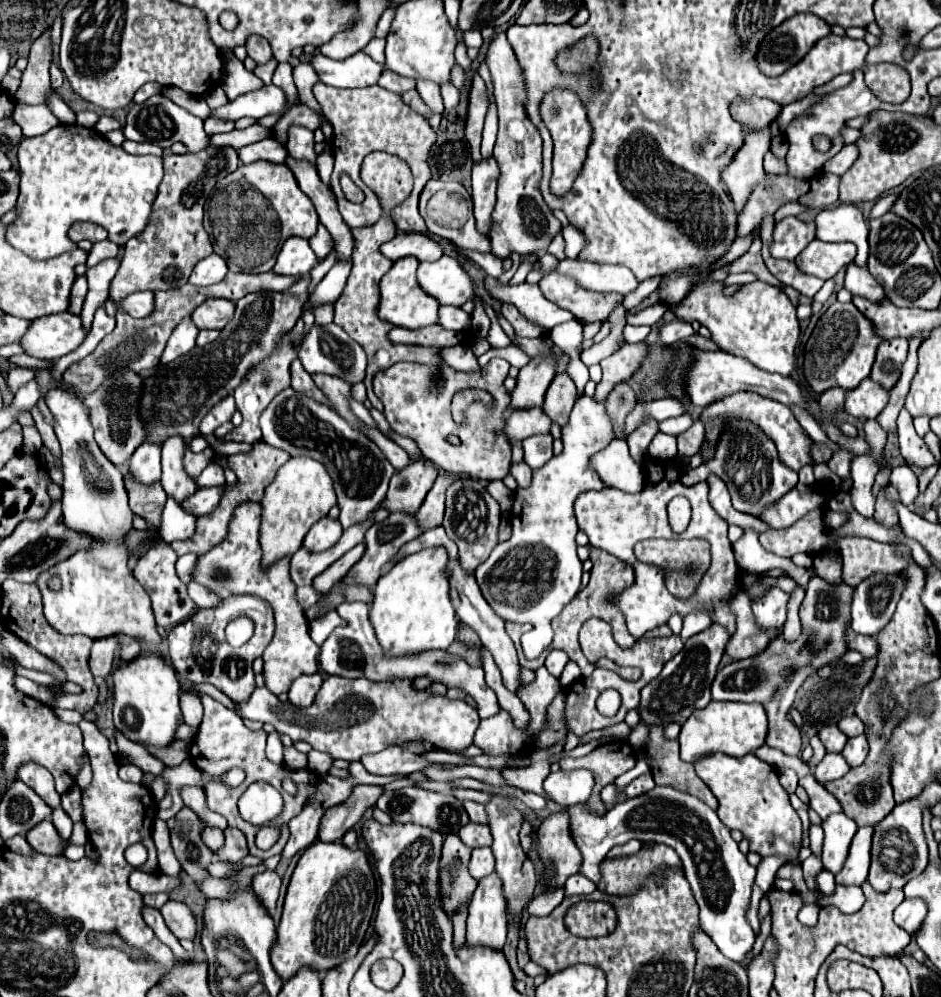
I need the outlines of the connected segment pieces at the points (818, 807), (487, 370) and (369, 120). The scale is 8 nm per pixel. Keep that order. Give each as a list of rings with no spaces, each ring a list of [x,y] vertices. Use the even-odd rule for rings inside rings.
[[[811,773],[801,777],[799,785],[805,787],[805,791],[809,793],[809,801],[811,801],[809,805],[819,813],[821,819],[827,819],[831,813],[841,811],[841,807],[837,805],[837,799],[831,797],[827,789],[821,789],[821,785],[815,781],[815,777]]]
[[[491,359],[481,373],[459,373],[445,371],[443,365],[415,365],[415,363],[395,363],[385,371],[379,371],[373,377],[373,391],[385,405],[385,419],[391,429],[403,437],[409,437],[417,443],[421,453],[431,459],[435,465],[449,473],[467,473],[477,479],[503,479],[509,473],[511,465],[511,443],[505,435],[505,411],[509,409],[509,393],[503,387],[503,381],[509,373],[509,363],[505,359]],[[477,387],[485,389],[495,397],[495,407],[487,409],[481,403],[473,403],[467,409],[467,419],[463,425],[457,425],[451,419],[451,399],[457,391]],[[447,435],[457,435],[461,439],[459,447],[447,443]]]
[[[317,83],[313,87],[313,95],[317,99],[317,103],[321,105],[321,113],[325,115],[325,119],[333,125],[333,157],[335,157],[335,169],[331,175],[331,189],[337,195],[337,203],[339,203],[339,211],[343,215],[343,219],[347,221],[347,225],[353,227],[365,227],[365,225],[373,225],[383,217],[383,207],[379,203],[379,197],[375,191],[371,191],[361,179],[359,179],[359,169],[361,169],[361,161],[367,153],[371,151],[385,151],[385,153],[393,153],[399,159],[403,159],[415,179],[413,191],[411,195],[399,203],[397,207],[393,207],[389,211],[389,217],[395,221],[399,231],[407,231],[407,233],[427,233],[425,221],[419,215],[419,193],[423,191],[423,185],[427,185],[427,181],[431,179],[431,167],[429,167],[429,159],[431,159],[431,147],[435,145],[435,131],[429,127],[427,119],[423,115],[417,115],[415,111],[411,111],[397,93],[391,93],[379,85],[371,85],[371,87],[363,87],[363,89],[337,89],[337,87],[327,87],[323,83]],[[341,173],[349,173],[351,179],[355,181],[357,187],[361,187],[367,195],[367,199],[361,205],[349,203],[339,187],[339,175]]]

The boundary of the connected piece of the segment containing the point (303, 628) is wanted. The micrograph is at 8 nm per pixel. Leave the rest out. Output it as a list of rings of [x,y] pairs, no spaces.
[[[245,501],[235,507],[233,517],[229,521],[227,537],[197,557],[195,569],[191,573],[191,581],[219,593],[219,597],[227,599],[231,595],[255,595],[265,599],[275,613],[275,635],[269,647],[263,653],[263,677],[265,687],[275,693],[287,693],[291,681],[303,673],[315,673],[319,647],[309,637],[309,621],[305,617],[303,607],[295,597],[295,583],[289,577],[289,559],[283,557],[273,565],[261,563],[261,545],[259,545],[259,525],[261,525],[261,505]]]

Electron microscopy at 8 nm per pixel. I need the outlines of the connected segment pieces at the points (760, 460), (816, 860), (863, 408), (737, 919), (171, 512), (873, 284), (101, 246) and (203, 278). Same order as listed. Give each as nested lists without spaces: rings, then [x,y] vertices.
[[[747,421],[733,423],[731,429],[727,429],[727,433],[721,435],[715,457],[697,469],[685,471],[681,475],[681,483],[691,485],[691,483],[705,481],[711,473],[717,475],[719,479],[723,479],[723,483],[727,485],[733,507],[737,511],[749,513],[753,517],[761,517],[765,507],[777,503],[785,493],[789,493],[797,485],[797,473],[791,471],[789,467],[785,467],[777,459],[777,449],[775,449],[773,441],[769,441],[761,429],[757,429],[755,425],[751,425]]]
[[[811,855],[809,859],[803,861],[803,873],[805,873],[807,887],[813,889],[813,891],[817,889],[817,885],[815,885],[815,875],[817,875],[821,869],[823,869],[823,865],[821,865],[821,857],[819,857],[819,855]]]
[[[863,379],[859,387],[845,397],[845,409],[857,419],[875,419],[889,401],[889,393],[871,379]]]
[[[657,785],[651,789],[651,793],[643,793],[643,797],[633,797],[623,805],[615,805],[605,813],[605,817],[589,815],[581,805],[569,807],[569,811],[573,839],[583,853],[581,875],[593,883],[599,881],[599,863],[605,859],[613,845],[639,839],[643,843],[653,841],[673,847],[683,861],[685,877],[699,903],[699,919],[703,931],[713,939],[713,943],[727,959],[743,963],[745,955],[755,943],[755,933],[747,921],[747,909],[757,867],[753,867],[739,851],[737,843],[729,835],[729,829],[719,821],[717,813],[709,809],[705,801],[675,787]]]
[[[171,497],[165,505],[165,511],[163,511],[163,521],[159,525],[159,535],[161,539],[165,539],[167,543],[173,543],[173,541],[185,541],[187,537],[193,537],[195,533],[195,521],[197,517],[187,513],[185,509],[181,509]]]
[[[857,263],[847,265],[847,275],[845,275],[845,289],[851,293],[857,293],[861,297],[867,297],[871,301],[881,301],[885,297],[883,287],[871,277],[867,265],[859,267]]]
[[[99,241],[99,243],[93,243],[93,249],[88,253],[88,259],[86,262],[87,267],[93,267],[99,262],[108,259],[115,258],[119,253],[119,247],[113,243],[113,241]]]
[[[213,253],[195,265],[189,277],[189,283],[197,287],[207,287],[207,285],[223,281],[225,275],[227,275],[227,263],[223,261],[223,257]]]

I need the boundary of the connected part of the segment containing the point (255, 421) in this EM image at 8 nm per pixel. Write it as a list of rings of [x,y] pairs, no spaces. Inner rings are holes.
[[[289,335],[283,337],[279,349],[267,357],[263,363],[259,363],[245,379],[243,383],[235,389],[233,397],[235,397],[235,403],[237,403],[237,409],[241,411],[243,415],[243,423],[239,427],[235,427],[231,433],[227,433],[225,437],[221,437],[219,441],[237,441],[237,443],[255,443],[261,439],[261,429],[259,429],[259,417],[263,413],[263,409],[267,409],[267,405],[273,401],[273,397],[277,393],[281,393],[283,389],[287,389],[291,385],[289,381],[289,365],[291,361],[297,357],[297,347],[291,345],[289,341]]]

